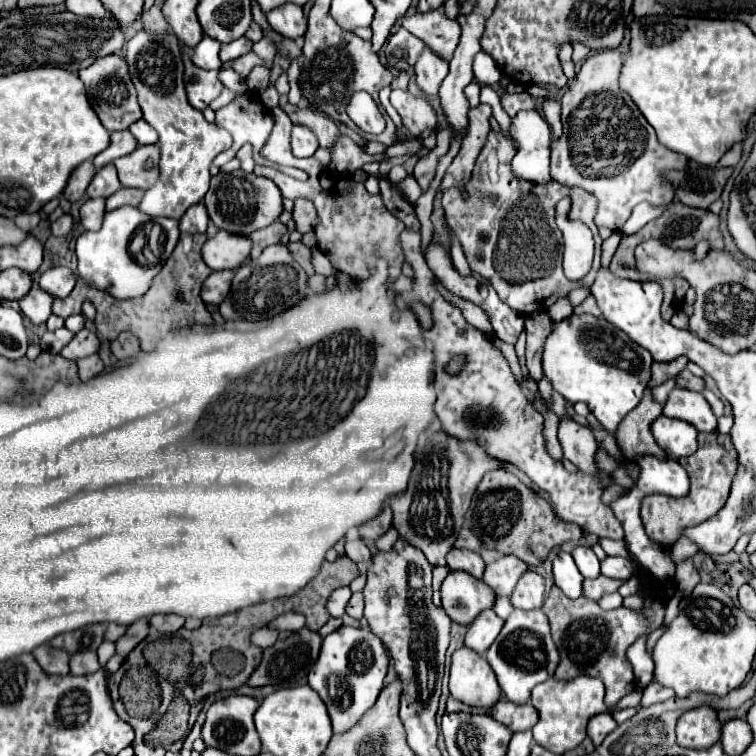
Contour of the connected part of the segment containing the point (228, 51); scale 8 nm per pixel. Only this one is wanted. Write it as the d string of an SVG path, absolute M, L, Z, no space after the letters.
M242 36L242 38L236 38L236 40L232 40L230 44L224 44L224 46L220 48L220 60L222 60L222 62L232 62L232 60L248 54L250 50L252 50L252 42Z

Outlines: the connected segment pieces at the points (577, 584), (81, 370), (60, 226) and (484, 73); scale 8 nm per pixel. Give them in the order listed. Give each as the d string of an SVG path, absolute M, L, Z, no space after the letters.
M560 552L554 558L554 582L568 598L580 598L582 596L582 574L568 552Z
M98 354L78 360L78 374L80 374L80 380L82 380L82 382L88 382L90 378L98 376L102 370L104 370L104 364L102 364L102 360L98 358Z
M64 214L64 216L60 216L60 218L52 224L52 234L54 234L54 236L68 236L70 230L72 230L72 224L74 224L72 216L70 216L70 214Z
M478 52L473 60L474 78L482 86L492 86L498 84L502 78L502 70L498 70L498 64L490 58L486 52Z

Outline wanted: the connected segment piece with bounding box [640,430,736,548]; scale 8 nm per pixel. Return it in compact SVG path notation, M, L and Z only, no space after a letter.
M718 430L710 434L698 434L698 450L692 456L684 456L678 460L690 476L692 488L686 498L670 498L660 494L648 494L642 500L642 522L652 540L658 544L670 548L682 534L684 528L700 524L708 518L712 518L724 504L730 494L732 478L736 474L736 450L730 442L730 434L720 434Z

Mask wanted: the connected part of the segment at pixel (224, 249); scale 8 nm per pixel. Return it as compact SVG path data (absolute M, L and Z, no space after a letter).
M220 230L214 238L208 238L202 248L202 258L210 270L236 270L242 266L252 250L248 236L238 236Z

